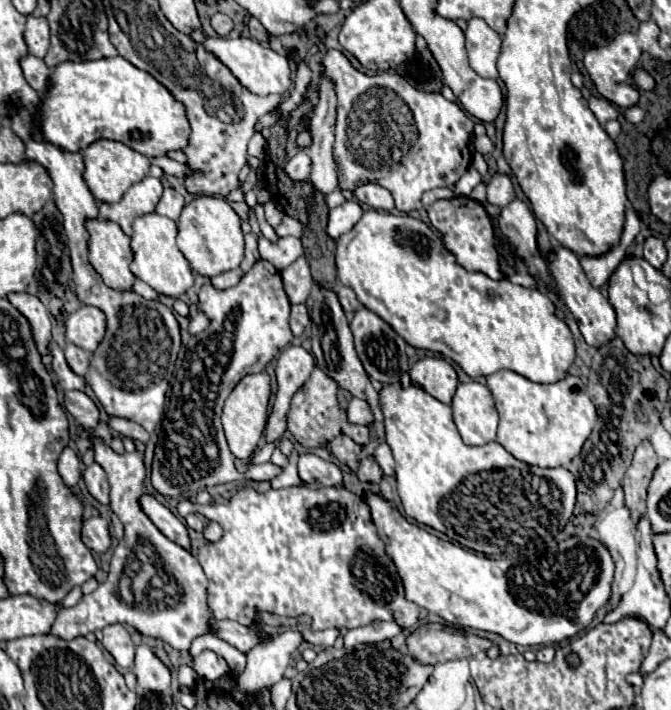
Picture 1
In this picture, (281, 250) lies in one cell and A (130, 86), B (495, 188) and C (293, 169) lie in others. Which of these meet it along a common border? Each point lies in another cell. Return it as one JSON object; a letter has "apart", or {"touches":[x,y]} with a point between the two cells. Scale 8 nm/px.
{"A":"apart","B":"apart","C":"apart"}

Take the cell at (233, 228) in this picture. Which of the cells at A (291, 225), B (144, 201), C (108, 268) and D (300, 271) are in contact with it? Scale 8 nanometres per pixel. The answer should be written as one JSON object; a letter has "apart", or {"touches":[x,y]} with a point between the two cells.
{"A":"apart","B":"apart","C":"apart","D":"apart"}

